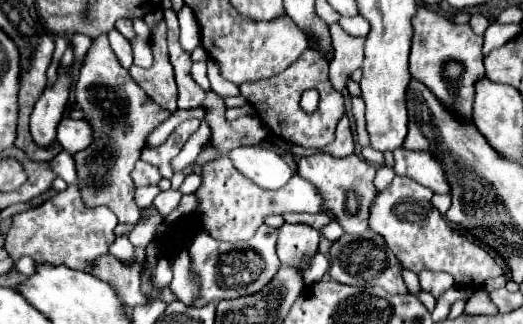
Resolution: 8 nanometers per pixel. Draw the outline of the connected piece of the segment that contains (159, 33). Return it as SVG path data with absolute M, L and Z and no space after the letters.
M161 22L153 30L153 66L149 70L131 66L131 78L165 110L177 110L177 84L173 78L173 66L167 56L167 40L165 40L165 22Z

